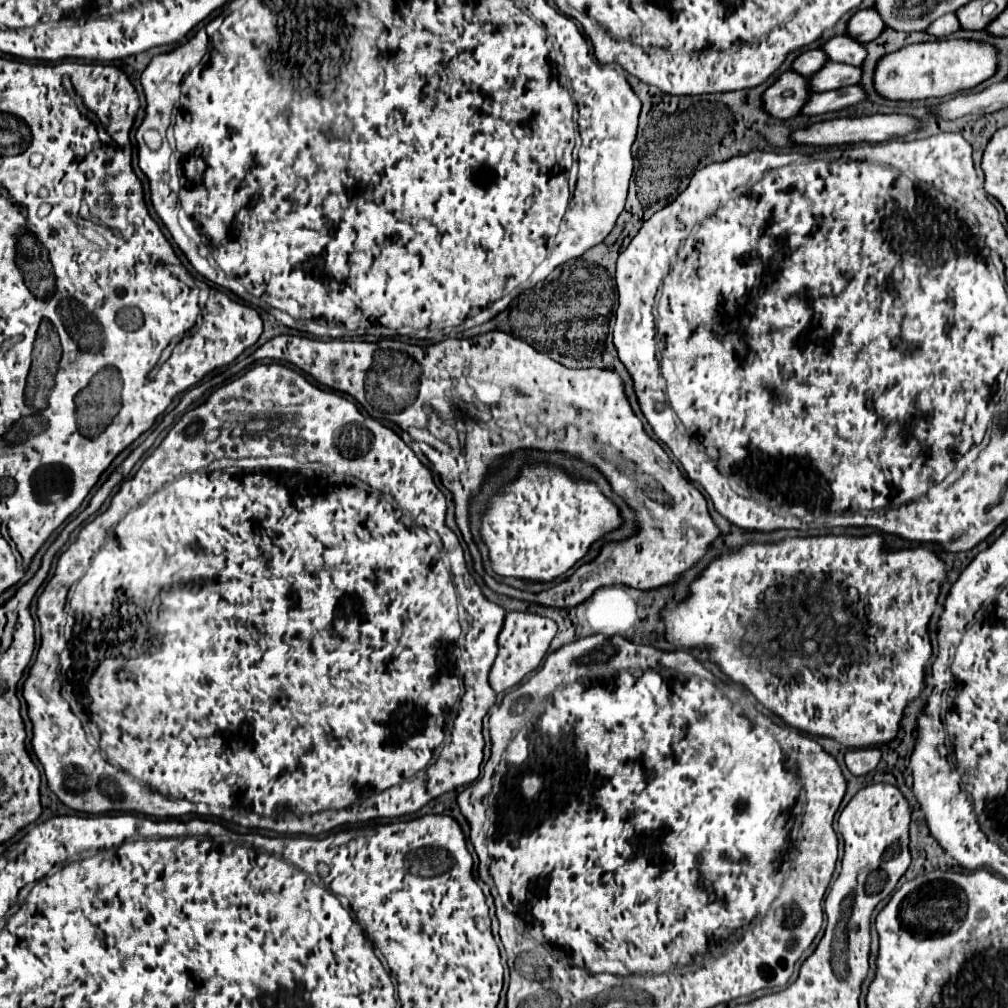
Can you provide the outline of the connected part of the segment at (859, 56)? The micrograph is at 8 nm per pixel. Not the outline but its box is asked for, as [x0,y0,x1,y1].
[820,35,866,67]

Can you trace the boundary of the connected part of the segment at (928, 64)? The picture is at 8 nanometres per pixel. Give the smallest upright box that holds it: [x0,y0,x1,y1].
[874,39,998,101]

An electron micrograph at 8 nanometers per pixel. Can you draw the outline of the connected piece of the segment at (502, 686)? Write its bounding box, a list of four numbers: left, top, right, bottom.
[489,613,556,693]

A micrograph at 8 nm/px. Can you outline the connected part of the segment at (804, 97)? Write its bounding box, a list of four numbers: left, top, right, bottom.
[762,71,808,119]

